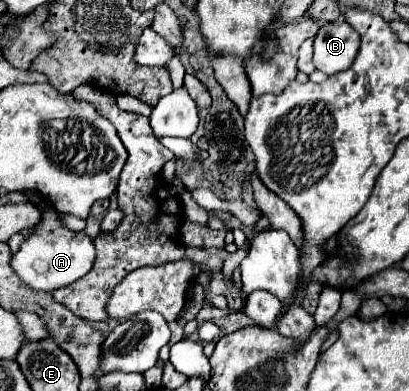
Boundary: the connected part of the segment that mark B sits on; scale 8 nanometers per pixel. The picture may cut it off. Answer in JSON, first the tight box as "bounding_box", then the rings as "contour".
{"bounding_box":[314,22,360,74],"contour":[[[326,22],[314,36],[314,66],[336,74],[352,66],[360,48],[358,32],[346,22]]]}

